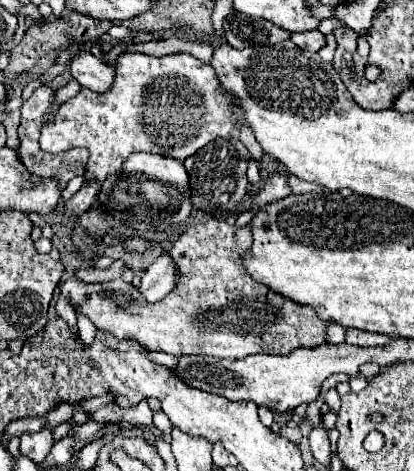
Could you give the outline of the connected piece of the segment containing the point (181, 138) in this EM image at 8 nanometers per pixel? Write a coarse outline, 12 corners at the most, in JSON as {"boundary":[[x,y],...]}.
{"boundary":[[128,52],[42,128],[104,182],[134,152],[186,160],[238,130],[214,70]]}

